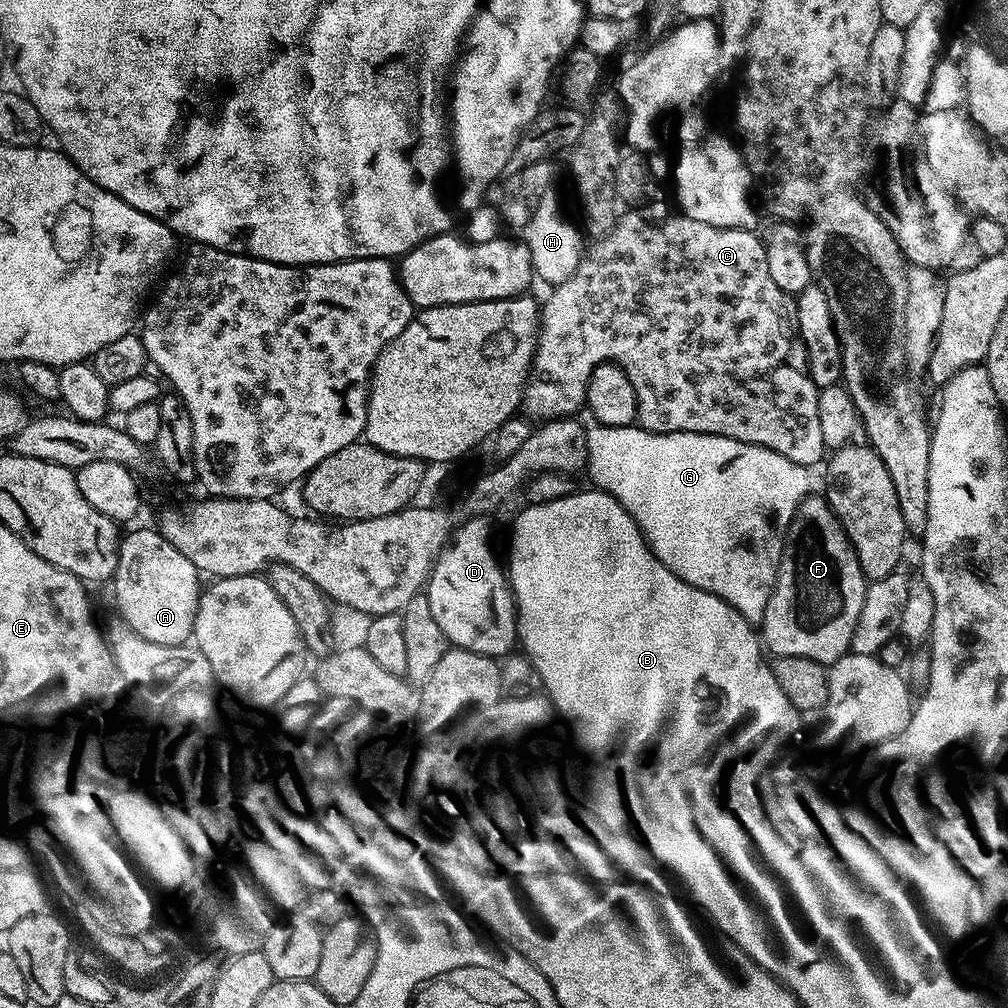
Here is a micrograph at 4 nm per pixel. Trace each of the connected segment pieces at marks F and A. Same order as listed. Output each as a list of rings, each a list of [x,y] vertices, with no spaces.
[[[820,494],[805,496],[788,527],[776,585],[772,588],[770,602],[766,602],[762,640],[767,651],[773,657],[814,658],[814,662],[831,666],[851,649],[854,626],[858,622],[868,585],[858,554],[828,501]]]
[[[155,527],[136,528],[120,541],[118,566],[114,577],[116,584],[116,604],[120,607],[119,615],[144,640],[155,644],[183,644],[192,636],[192,627],[196,621],[196,611],[200,605],[202,591],[201,573],[186,558],[186,554],[178,554],[170,542]]]

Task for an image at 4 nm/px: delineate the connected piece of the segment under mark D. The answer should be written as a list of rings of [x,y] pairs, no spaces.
[[[473,516],[460,525],[450,543],[441,552],[432,568],[426,591],[430,598],[430,611],[442,626],[449,645],[465,648],[483,656],[503,658],[513,651],[518,644],[516,631],[516,598],[512,594],[512,585],[508,583],[505,565],[496,557],[496,536],[492,533],[491,519],[488,516]]]

